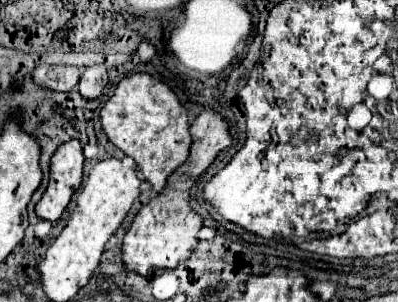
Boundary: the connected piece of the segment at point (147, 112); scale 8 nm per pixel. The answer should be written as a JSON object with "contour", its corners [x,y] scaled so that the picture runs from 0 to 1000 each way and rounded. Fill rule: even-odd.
{"contour":[[[369,242],[324,248],[289,288],[284,321],[254,361],[254,414],[274,467],[339,526],[354,586],[384,613],[389,639],[405,639],[420,586],[475,513],[480,447],[470,368],[415,275]]]}

